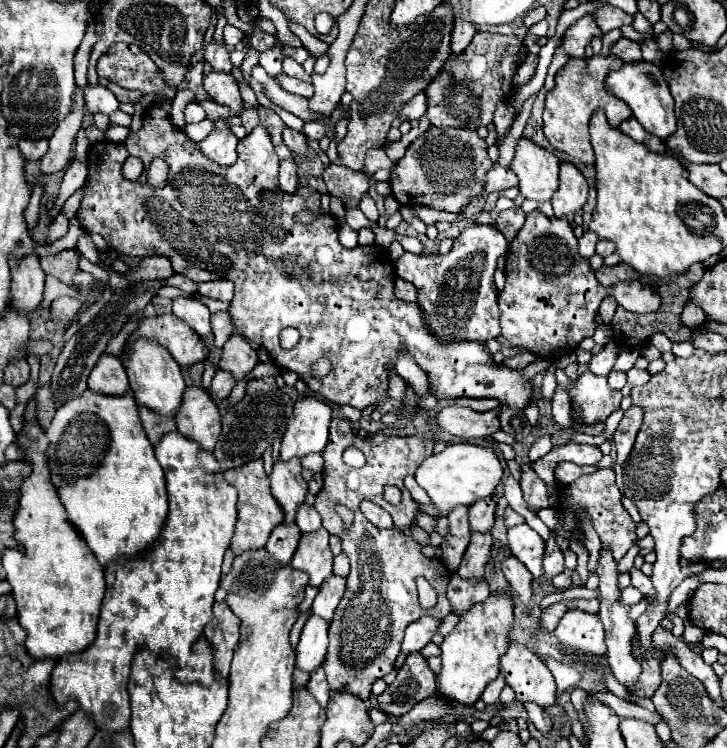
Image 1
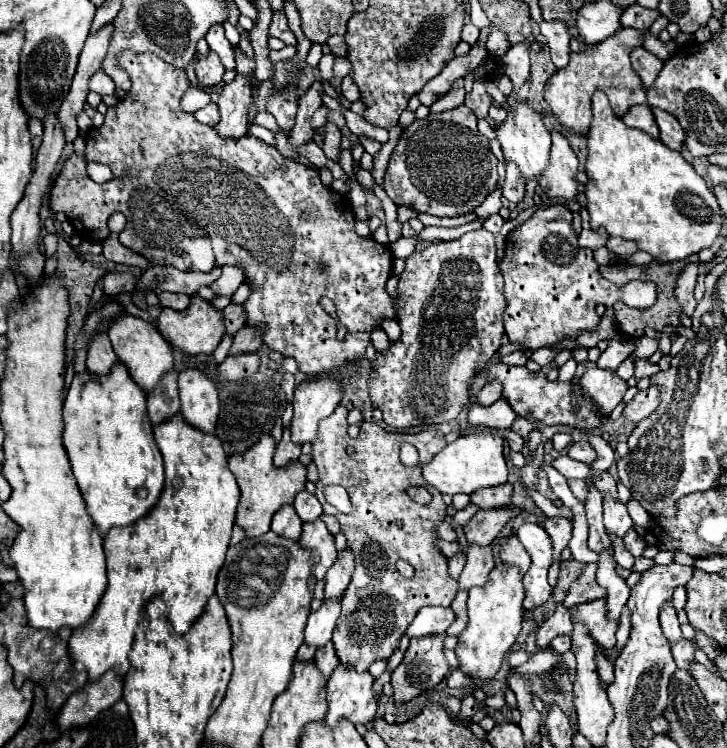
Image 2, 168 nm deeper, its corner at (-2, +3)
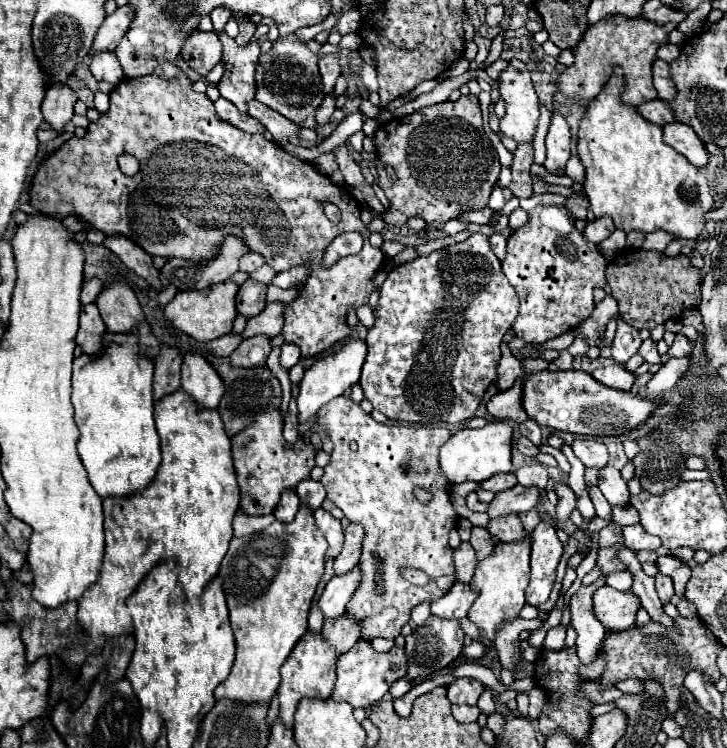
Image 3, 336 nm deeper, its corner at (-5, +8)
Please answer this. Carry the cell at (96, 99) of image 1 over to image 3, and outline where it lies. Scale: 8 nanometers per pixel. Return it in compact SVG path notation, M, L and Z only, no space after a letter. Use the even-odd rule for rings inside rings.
M101 52L95 56L95 60L89 64L89 70L97 82L109 82L117 86L123 80L123 70L119 68L119 60L115 60L113 52Z

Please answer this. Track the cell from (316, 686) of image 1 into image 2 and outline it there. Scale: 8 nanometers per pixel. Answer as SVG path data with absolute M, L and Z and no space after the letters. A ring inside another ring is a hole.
M328 641L328 645L316 649L314 663L318 665L318 669L320 669L326 677L330 677L330 673L332 673L332 671L338 667L338 663L340 663L340 659L336 657L336 651L334 651L332 641Z

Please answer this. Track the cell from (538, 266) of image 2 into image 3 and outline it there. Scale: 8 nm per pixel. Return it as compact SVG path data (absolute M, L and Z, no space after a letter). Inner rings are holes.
M535 206L529 212L529 222L509 236L507 256L501 262L503 274L515 288L521 302L519 316L513 324L515 334L527 344L541 344L577 328L595 310L593 290L603 288L607 294L611 294L611 288L607 286L605 278L605 266L605 258L599 254L595 244L587 244L583 240L583 234L575 228L575 218L565 206Z

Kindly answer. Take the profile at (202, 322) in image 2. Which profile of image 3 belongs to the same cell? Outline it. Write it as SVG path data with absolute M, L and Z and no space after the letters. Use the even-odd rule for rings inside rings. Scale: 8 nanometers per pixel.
M231 280L209 286L205 290L191 290L191 292L177 292L177 296L165 306L165 318L183 334L193 336L197 342L209 342L221 338L231 332L233 320L237 318L235 308L235 294L239 286Z

